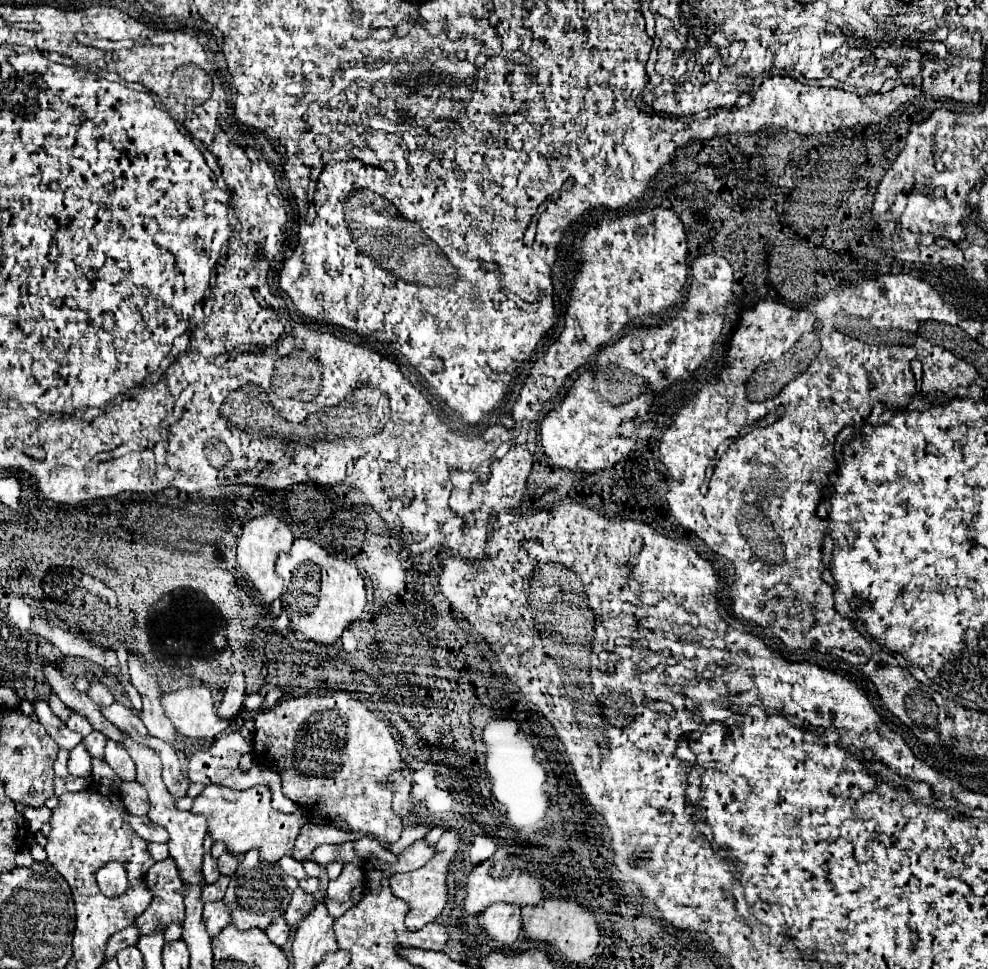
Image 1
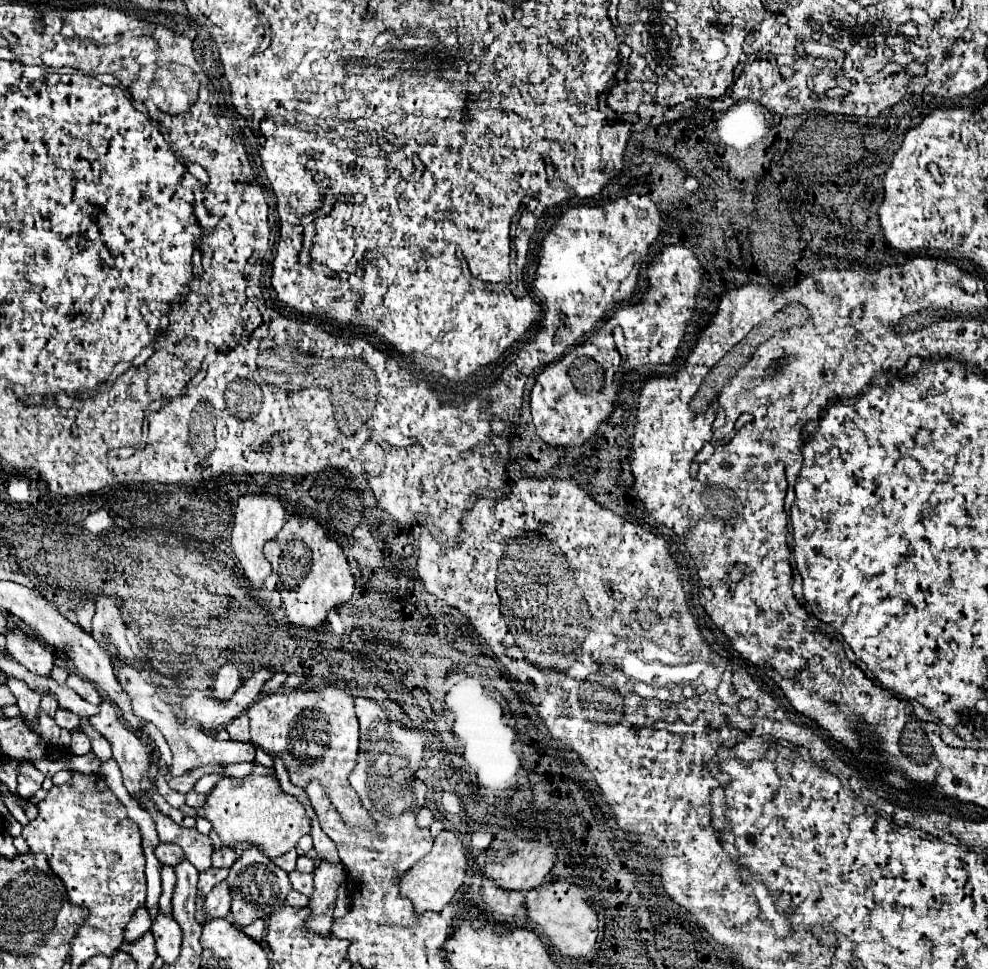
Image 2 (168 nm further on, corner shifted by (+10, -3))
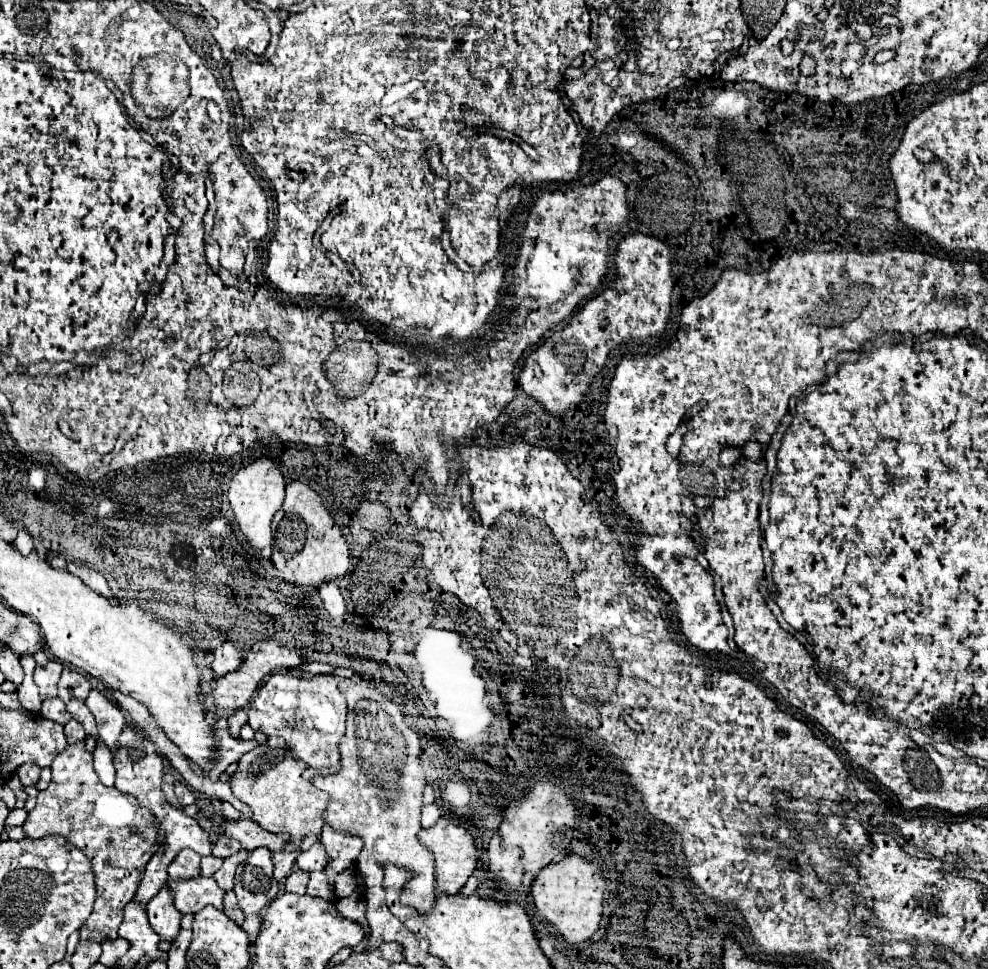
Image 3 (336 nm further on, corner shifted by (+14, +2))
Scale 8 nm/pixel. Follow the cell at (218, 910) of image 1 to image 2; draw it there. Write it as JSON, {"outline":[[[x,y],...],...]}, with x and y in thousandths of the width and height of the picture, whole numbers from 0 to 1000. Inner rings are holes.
{"outline":[[[222,911],[222,913],[207,926],[207,934],[205,934],[207,950],[220,948],[220,946],[230,946],[230,942],[232,942],[232,932],[234,932],[232,915],[230,915],[230,911]]]}

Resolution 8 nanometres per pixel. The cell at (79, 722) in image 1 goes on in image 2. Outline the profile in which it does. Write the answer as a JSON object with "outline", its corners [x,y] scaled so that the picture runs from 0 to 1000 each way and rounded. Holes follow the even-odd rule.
{"outline":[[[60,732],[60,734],[56,736],[56,746],[58,746],[60,750],[64,750],[64,752],[72,754],[72,752],[80,750],[80,740],[78,740],[76,736],[72,736],[72,734],[66,734],[66,732]]]}

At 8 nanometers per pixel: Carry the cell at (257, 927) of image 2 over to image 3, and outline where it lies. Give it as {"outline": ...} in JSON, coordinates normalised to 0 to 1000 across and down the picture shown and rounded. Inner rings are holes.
{"outline":[[[232,918],[230,923],[228,923],[228,937],[226,937],[226,941],[236,949],[236,951],[240,951],[240,954],[244,954],[246,951],[246,939],[242,937],[242,933],[240,933],[240,927],[238,927],[238,921],[236,918]]]}

